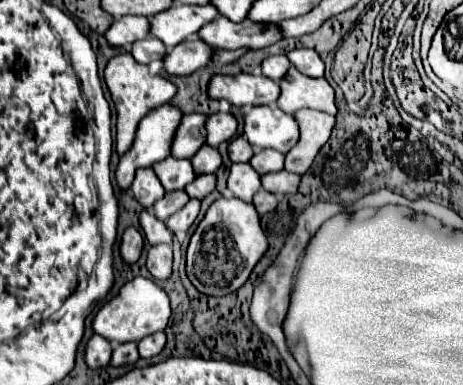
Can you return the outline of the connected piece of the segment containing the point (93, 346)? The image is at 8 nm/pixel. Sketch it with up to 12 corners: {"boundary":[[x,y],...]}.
{"boundary":[[92,336],[84,348],[88,368],[108,366],[112,344]]}

